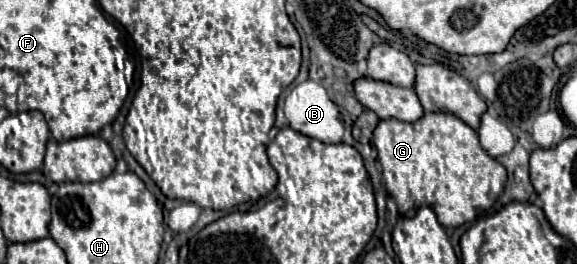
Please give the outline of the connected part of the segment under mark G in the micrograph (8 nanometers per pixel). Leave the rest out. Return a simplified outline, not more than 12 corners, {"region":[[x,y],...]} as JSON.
{"region":[[450,113],[380,121],[372,143],[402,217],[484,215],[506,169]]}

